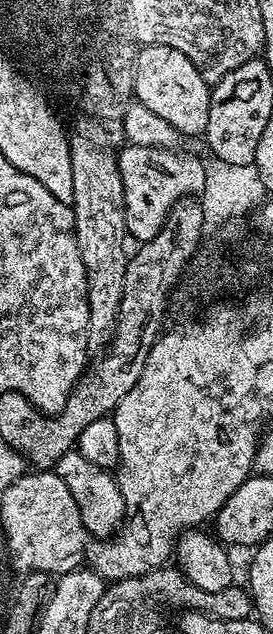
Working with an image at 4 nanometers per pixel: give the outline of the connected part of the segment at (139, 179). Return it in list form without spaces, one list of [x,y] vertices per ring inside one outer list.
[[[128,144],[127,149],[119,149],[119,170],[123,176],[123,190],[127,198],[125,207],[127,208],[127,231],[132,238],[136,237],[136,242],[142,243],[153,239],[162,231],[167,224],[171,208],[185,197],[199,195],[205,187],[206,164],[195,157],[190,157],[187,153],[179,153],[174,148],[162,149],[157,146],[137,146]]]

